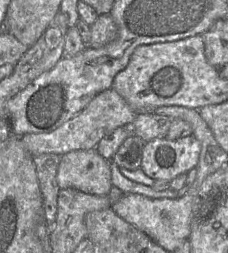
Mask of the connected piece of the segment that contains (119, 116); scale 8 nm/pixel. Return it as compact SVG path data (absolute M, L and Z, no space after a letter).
M113 89L97 94L88 105L60 127L47 133L28 133L21 136L25 149L33 156L54 153L64 155L76 150L96 149L106 135L118 127L131 127L137 111Z

